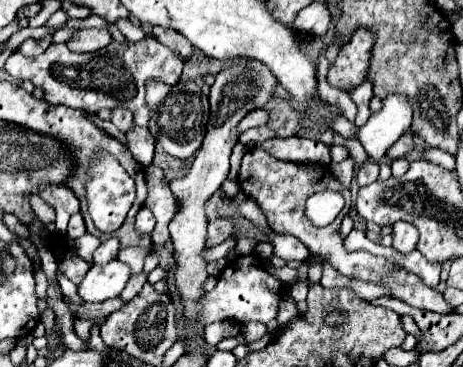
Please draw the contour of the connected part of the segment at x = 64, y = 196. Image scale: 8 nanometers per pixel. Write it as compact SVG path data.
M41 184L39 196L55 208L55 212L57 212L57 220L55 220L57 232L65 234L69 216L79 212L79 200L75 198L75 194L61 184Z

